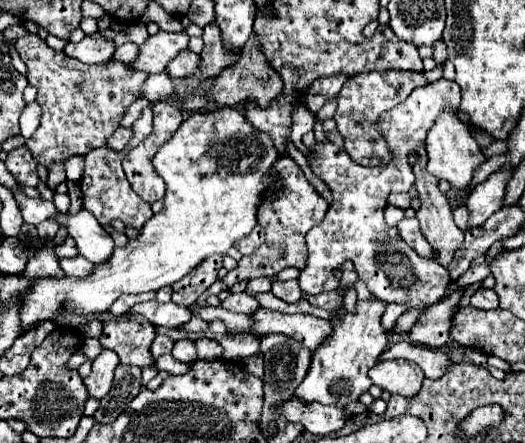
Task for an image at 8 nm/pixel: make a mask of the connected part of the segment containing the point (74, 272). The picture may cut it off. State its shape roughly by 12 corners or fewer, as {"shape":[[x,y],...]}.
{"shape":[[83,256],[61,258],[71,278],[87,278],[95,266]]}

